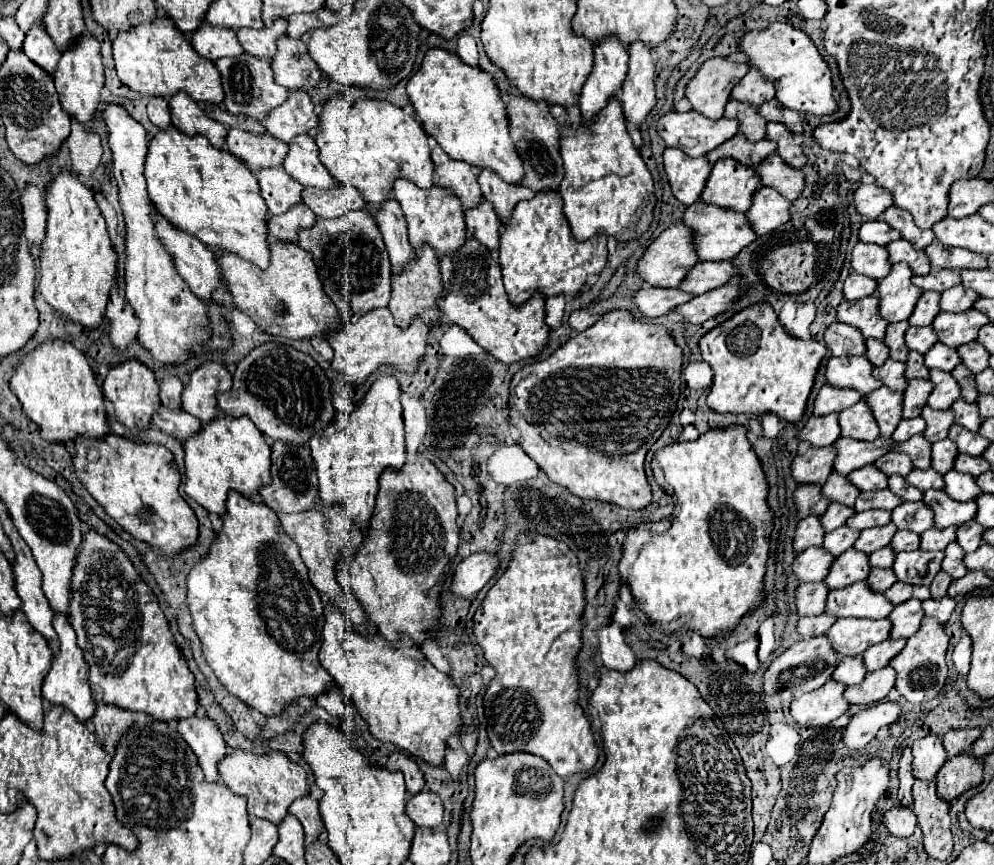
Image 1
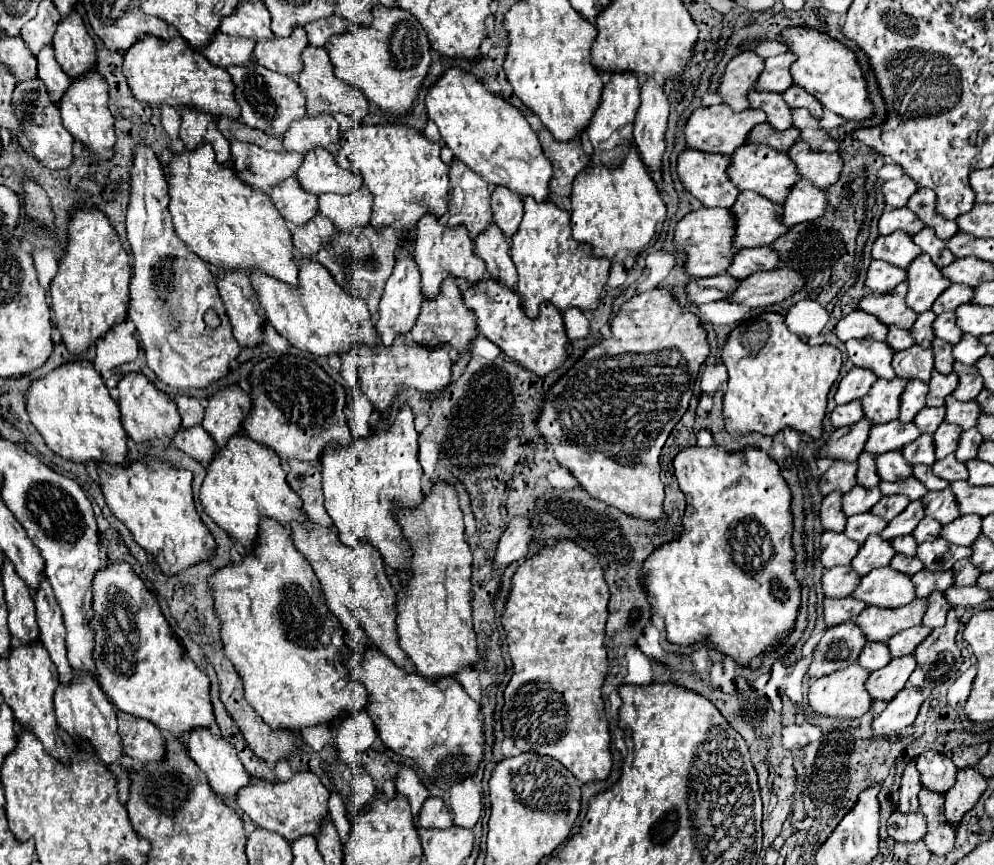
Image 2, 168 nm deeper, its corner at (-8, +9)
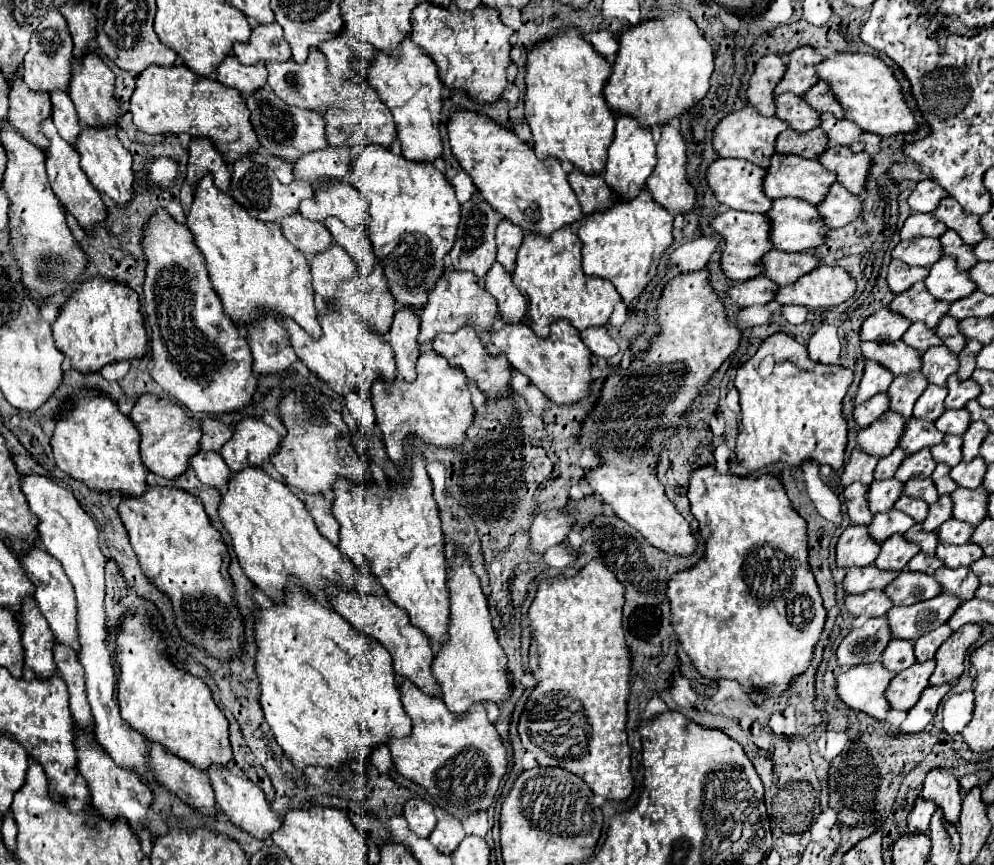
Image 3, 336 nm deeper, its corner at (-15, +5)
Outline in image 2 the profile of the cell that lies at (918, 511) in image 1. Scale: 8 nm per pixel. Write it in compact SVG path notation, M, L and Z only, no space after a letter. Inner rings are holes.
M949 488L941 492L929 492L923 500L925 500L925 514L931 518L937 518L943 524L949 524L961 516L955 494Z

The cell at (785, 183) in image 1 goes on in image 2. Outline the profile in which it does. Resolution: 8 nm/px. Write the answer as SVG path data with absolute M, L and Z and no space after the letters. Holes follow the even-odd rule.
M797 142L791 150L789 156L797 164L797 170L801 170L803 178L809 178L815 186L829 188L839 180L843 160L839 152L815 152L809 148L807 142Z

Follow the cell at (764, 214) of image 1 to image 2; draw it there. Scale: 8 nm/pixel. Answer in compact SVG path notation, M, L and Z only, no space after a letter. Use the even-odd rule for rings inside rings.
M803 178L793 186L789 200L783 204L783 222L787 226L795 226L801 222L813 222L825 214L827 194L817 188L811 180Z

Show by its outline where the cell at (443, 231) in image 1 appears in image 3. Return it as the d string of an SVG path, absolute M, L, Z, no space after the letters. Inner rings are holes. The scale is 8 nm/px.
M444 268L440 282L436 282L432 294L428 294L428 306L424 306L424 310L420 312L422 324L418 342L420 346L424 344L428 348L428 344L438 332L456 332L462 324L472 324L478 332L488 332L492 330L494 314L496 314L496 300L492 300L488 290L484 290L482 282L476 282L476 278L468 274L468 270L460 274L460 270Z

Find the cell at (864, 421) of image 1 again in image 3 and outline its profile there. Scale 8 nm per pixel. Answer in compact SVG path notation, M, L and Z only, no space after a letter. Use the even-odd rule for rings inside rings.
M910 372L910 374L896 376L892 386L888 388L890 410L904 418L910 418L914 402L926 390L926 386L928 386L928 380L924 378L922 372Z

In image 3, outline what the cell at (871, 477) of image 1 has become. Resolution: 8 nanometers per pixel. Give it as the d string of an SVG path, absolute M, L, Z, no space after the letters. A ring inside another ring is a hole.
M918 450L916 454L910 454L908 458L904 458L904 462L898 466L896 470L896 480L900 482L908 482L912 476L914 478L930 478L932 470L934 470L936 462L930 456L930 450Z

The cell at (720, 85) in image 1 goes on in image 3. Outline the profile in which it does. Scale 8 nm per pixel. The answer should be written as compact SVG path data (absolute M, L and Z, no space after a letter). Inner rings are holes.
M768 54L756 62L754 74L750 76L746 98L760 114L774 116L774 88L784 76L786 64L776 54Z

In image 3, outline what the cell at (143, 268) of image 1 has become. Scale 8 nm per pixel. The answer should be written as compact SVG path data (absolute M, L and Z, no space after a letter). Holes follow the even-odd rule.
M158 208L150 220L144 224L142 250L148 258L146 280L144 280L144 308L148 314L148 324L152 330L152 378L162 386L170 396L174 396L180 404L184 404L194 414L198 412L234 412L242 410L254 396L256 378L252 374L252 354L248 348L246 336L242 336L238 326L232 326L228 318L224 318L224 308L220 306L220 298L212 290L208 282L204 258L200 250L196 250L192 242L192 234L186 226L176 222L168 210Z

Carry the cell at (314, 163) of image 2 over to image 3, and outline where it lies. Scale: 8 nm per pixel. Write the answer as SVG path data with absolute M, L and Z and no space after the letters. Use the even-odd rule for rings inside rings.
M336 182L336 186L316 190L316 198L304 198L298 210L302 216L318 222L324 222L328 216L338 216L350 228L368 226L368 204L350 182Z

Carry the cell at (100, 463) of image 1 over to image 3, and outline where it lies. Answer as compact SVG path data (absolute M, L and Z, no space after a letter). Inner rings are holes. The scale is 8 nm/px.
M156 486L148 488L140 498L122 494L118 514L124 528L128 530L130 544L138 554L146 576L158 590L170 596L180 636L194 646L204 648L210 656L216 656L220 660L234 658L240 652L240 644L244 640L244 626L238 610L232 604L232 580L228 574L230 554L220 538L220 532L210 524L202 500L182 488Z

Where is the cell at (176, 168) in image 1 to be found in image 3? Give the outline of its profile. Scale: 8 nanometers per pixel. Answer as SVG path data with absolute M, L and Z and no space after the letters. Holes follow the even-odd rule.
M206 174L196 184L194 202L186 212L186 226L206 260L212 288L220 296L224 312L236 324L248 322L262 312L272 312L290 316L314 338L322 334L316 320L308 260L284 238L280 226L252 218L230 194L214 186L212 174Z

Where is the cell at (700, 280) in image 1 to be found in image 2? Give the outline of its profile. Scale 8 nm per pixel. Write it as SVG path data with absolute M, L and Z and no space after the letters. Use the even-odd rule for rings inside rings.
M763 246L763 248L741 248L737 254L735 254L735 260L731 264L731 268L727 270L729 274L733 274L735 278L747 278L751 274L757 274L757 272L769 272L769 270L775 270L779 268L779 254L769 248L769 246Z

